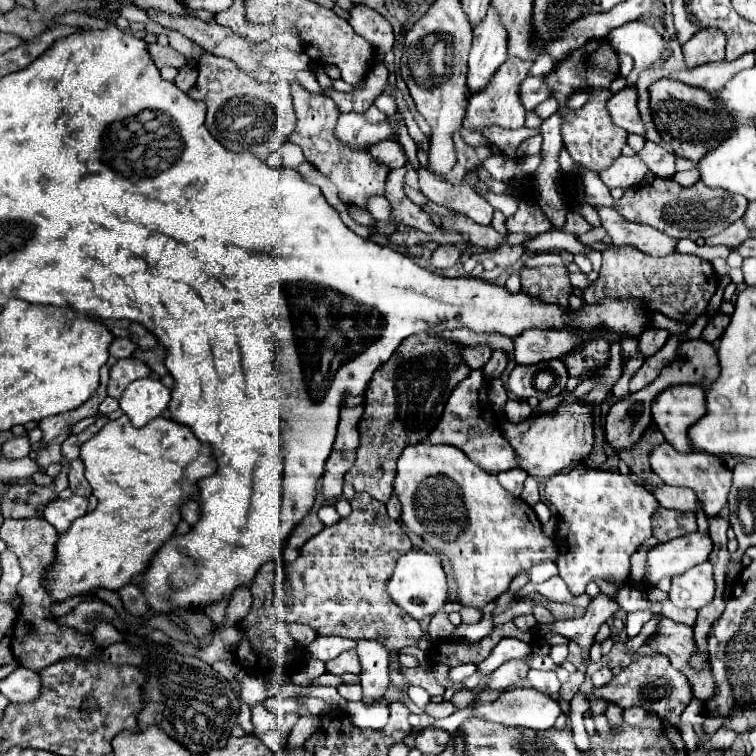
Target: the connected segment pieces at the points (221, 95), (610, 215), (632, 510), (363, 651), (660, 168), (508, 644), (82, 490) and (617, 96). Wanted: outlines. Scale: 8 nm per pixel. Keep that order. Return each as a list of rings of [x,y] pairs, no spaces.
[[[204,53],[198,61],[198,81],[188,93],[192,99],[204,99],[208,105],[206,127],[226,149],[250,151],[266,161],[270,153],[288,141],[288,133],[296,127],[290,89],[276,91],[270,83],[258,83],[244,75],[234,61]]]
[[[596,207],[596,211],[614,245],[632,245],[652,257],[666,257],[676,251],[676,239],[668,237],[666,233],[624,221],[612,207]]]
[[[578,465],[570,471],[558,473],[556,477],[550,477],[544,483],[544,497],[558,511],[554,541],[556,541],[560,557],[558,557],[556,563],[558,563],[560,577],[566,581],[568,589],[574,595],[582,595],[586,585],[594,577],[600,577],[600,579],[614,577],[620,583],[626,581],[626,577],[630,575],[630,557],[632,557],[632,553],[642,545],[644,539],[652,537],[650,517],[652,517],[654,509],[658,507],[658,501],[654,499],[654,495],[650,491],[646,491],[644,487],[634,485],[628,475]]]
[[[358,639],[356,653],[360,657],[360,685],[362,685],[362,701],[376,701],[382,699],[388,685],[388,651],[378,641]]]
[[[648,141],[646,147],[638,155],[644,159],[644,163],[648,165],[648,169],[654,175],[658,175],[658,177],[674,177],[674,173],[676,173],[674,163],[676,163],[678,157],[674,153],[666,151],[664,147],[660,147],[658,143]]]
[[[502,639],[502,641],[494,647],[494,651],[490,653],[490,657],[480,663],[480,671],[474,673],[472,677],[466,677],[462,683],[464,683],[466,687],[474,687],[474,685],[480,681],[482,675],[496,671],[502,663],[506,663],[506,661],[510,661],[510,659],[528,657],[530,653],[532,653],[532,645],[530,645],[530,643],[524,643],[524,641],[520,641],[520,639]]]
[[[72,461],[72,465],[70,465],[70,491],[74,495],[82,495],[82,497],[92,495],[92,487],[84,477],[84,463],[82,461]]]
[[[626,87],[614,93],[614,97],[608,101],[608,111],[612,115],[612,121],[616,121],[616,125],[626,129],[628,133],[636,133],[644,137],[646,131],[636,103],[638,103],[636,87]]]

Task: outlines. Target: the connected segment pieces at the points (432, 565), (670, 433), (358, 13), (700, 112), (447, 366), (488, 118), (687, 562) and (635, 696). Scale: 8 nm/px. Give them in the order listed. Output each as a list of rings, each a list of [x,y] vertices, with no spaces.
[[[410,549],[406,555],[402,555],[396,563],[394,575],[388,583],[388,593],[400,605],[410,617],[422,619],[426,615],[434,615],[442,611],[442,605],[446,603],[448,597],[448,581],[446,573],[442,569],[442,559],[436,553],[426,553],[420,549]]]
[[[676,385],[662,391],[652,405],[652,419],[666,441],[680,453],[692,453],[688,429],[706,413],[706,393],[698,385]]]
[[[354,5],[354,9],[350,11],[350,21],[352,29],[362,35],[376,51],[380,53],[388,53],[394,45],[394,33],[392,33],[392,25],[376,11],[368,9],[368,7],[360,7]]]
[[[660,79],[650,87],[650,109],[654,123],[662,133],[662,139],[674,149],[678,157],[692,159],[694,163],[698,163],[704,153],[718,147],[720,141],[724,141],[728,133],[732,133],[734,125],[730,111],[724,109],[724,105],[716,103],[716,99],[708,91],[674,79]]]
[[[416,333],[402,341],[394,355],[374,373],[364,393],[364,415],[358,423],[360,447],[354,467],[346,479],[356,491],[366,491],[374,499],[386,503],[392,493],[396,461],[406,445],[426,441],[428,433],[440,421],[444,405],[454,387],[470,375],[468,363],[462,359],[462,349],[454,339],[436,333]]]
[[[506,59],[506,63],[496,71],[496,77],[492,77],[492,81],[488,83],[486,89],[482,89],[476,97],[470,97],[468,101],[468,109],[466,115],[462,119],[462,127],[470,129],[470,131],[482,131],[490,125],[498,125],[502,129],[518,129],[524,127],[524,107],[520,105],[520,97],[516,93],[520,81],[524,77],[528,77],[528,69],[532,67],[532,63],[528,61],[520,61],[520,59]]]
[[[700,531],[682,535],[668,543],[656,545],[648,553],[648,585],[656,585],[664,575],[680,575],[692,565],[700,565],[712,553],[712,539]]]
[[[636,655],[636,659],[622,673],[614,675],[614,679],[608,685],[598,687],[596,695],[622,709],[634,705],[650,709],[652,713],[658,713],[662,721],[668,723],[680,723],[680,713],[694,699],[688,679],[684,677],[684,673],[672,667],[666,655]]]

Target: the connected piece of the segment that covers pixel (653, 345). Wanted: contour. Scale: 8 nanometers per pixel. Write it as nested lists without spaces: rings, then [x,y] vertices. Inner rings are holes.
[[[650,329],[638,339],[638,351],[644,357],[652,357],[658,349],[662,349],[662,345],[668,341],[668,337],[670,337],[670,333],[664,329]]]

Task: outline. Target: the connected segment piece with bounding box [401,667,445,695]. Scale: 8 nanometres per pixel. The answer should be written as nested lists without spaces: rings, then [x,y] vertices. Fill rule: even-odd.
[[[423,667],[415,668],[402,668],[401,672],[403,675],[408,677],[408,681],[412,685],[420,685],[428,693],[436,693],[436,695],[442,695],[445,692],[443,687],[435,680],[434,675],[431,670],[424,670]]]

